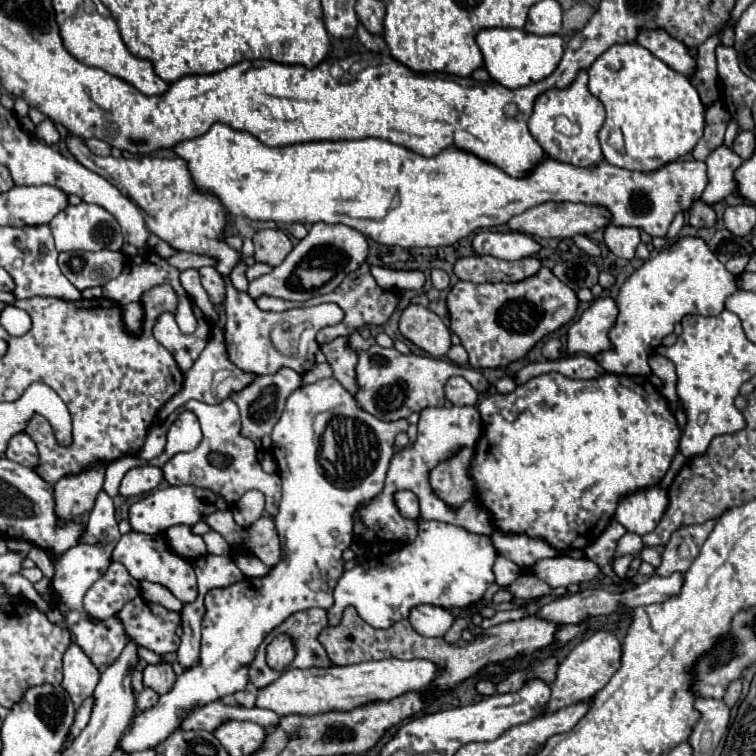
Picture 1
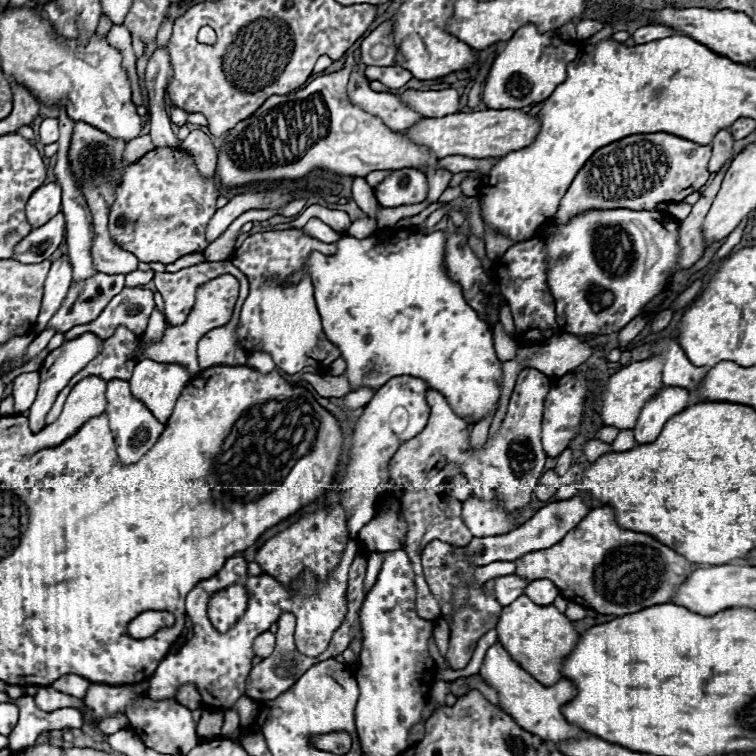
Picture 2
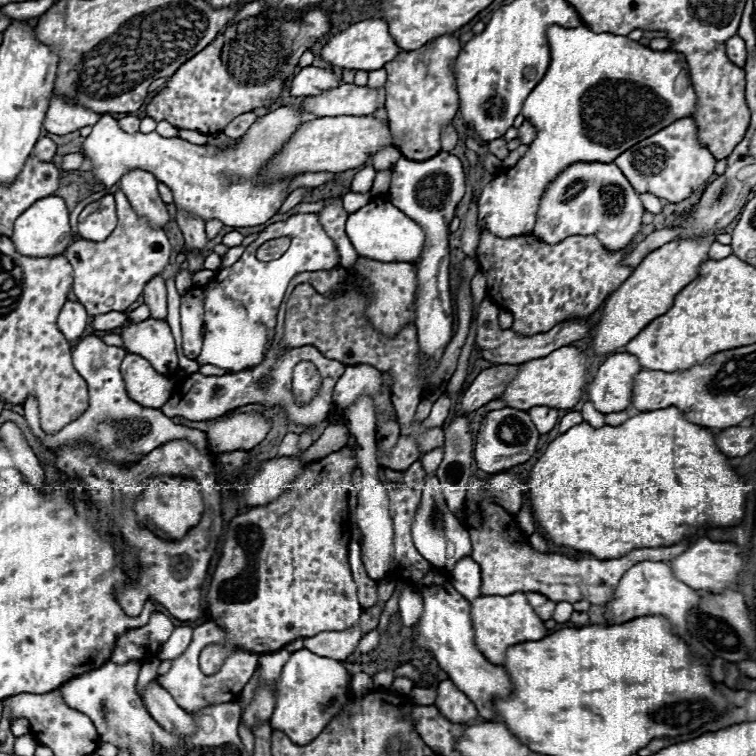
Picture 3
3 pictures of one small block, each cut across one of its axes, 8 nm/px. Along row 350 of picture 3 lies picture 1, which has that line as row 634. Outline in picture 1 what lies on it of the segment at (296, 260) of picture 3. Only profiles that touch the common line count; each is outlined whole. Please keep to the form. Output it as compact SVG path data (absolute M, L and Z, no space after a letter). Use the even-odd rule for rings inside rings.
M330 376L330 378L324 378L324 380L318 380L318 382L314 382L314 384L306 384L306 386L298 388L298 390L294 390L294 392L290 394L290 398L286 400L284 414L282 414L282 418L278 420L278 424L276 424L274 430L272 430L272 448L270 448L272 456L278 460L278 466L280 466L278 474L280 474L280 478L282 478L282 502L280 502L278 514L274 516L274 522L276 522L276 528L278 528L278 534L280 534L280 542L282 542L282 560L280 560L280 562L270 570L270 574L264 576L264 578L244 578L244 580L238 582L238 584L232 584L232 586L222 588L222 590L210 590L210 592L206 594L206 614L204 614L204 620L202 620L202 654L200 654L200 664L194 666L194 668L184 670L184 672L178 676L174 688L172 688L168 694L162 694L156 706L152 706L150 710L140 712L140 714L134 716L128 732L126 732L126 734L120 738L120 742L118 742L118 748L120 748L122 752L132 754L132 752L156 748L158 742L164 742L174 730L180 728L182 718L186 718L186 714L190 714L190 710L196 710L198 706L206 706L206 704L210 704L210 702L216 702L216 700L220 700L220 698L224 698L224 696L228 696L228 694L246 690L246 684L248 684L248 666L250 666L250 662L252 662L252 658L254 658L256 648L262 644L262 640L266 638L268 632L272 632L276 626L280 626L280 624L282 624L288 616L292 616L294 612L302 612L302 610L316 608L316 606L328 610L328 608L332 606L332 602L334 602L334 600L332 600L332 590L334 590L334 586L338 584L338 578L340 578L342 572L344 572L344 570L342 570L342 566L344 566L342 552L352 544L352 516L354 516L354 510L356 510L356 506L358 506L360 502L366 502L366 500L370 500L370 498L374 498L374 496L378 496L378 494L382 492L382 488L384 488L384 478L386 478L386 472L388 472L388 466L390 466L390 458L392 458L392 454L394 454L394 450L392 450L394 438L396 438L398 432L406 432L406 428L408 428L408 422L406 422L406 420L384 422L384 420L380 420L380 418L364 412L364 410L356 404L354 396L352 396L336 378L332 378L332 376Z

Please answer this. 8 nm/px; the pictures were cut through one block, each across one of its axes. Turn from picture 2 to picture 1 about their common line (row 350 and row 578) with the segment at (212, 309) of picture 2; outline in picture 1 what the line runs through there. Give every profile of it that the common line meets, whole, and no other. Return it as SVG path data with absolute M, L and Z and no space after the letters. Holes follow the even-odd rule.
M128 532L124 534L114 552L112 552L112 560L120 562L126 566L126 570L136 578L136 580L148 580L148 582L158 582L162 586L166 586L180 602L188 604L194 602L196 598L196 576L194 576L194 568L184 560L174 556L166 546L164 536L150 536L150 534L140 534L140 532Z

